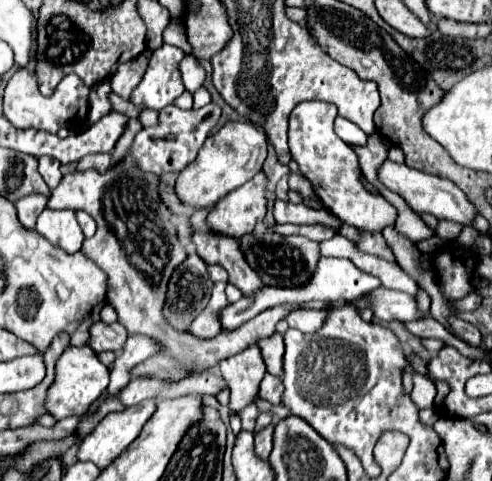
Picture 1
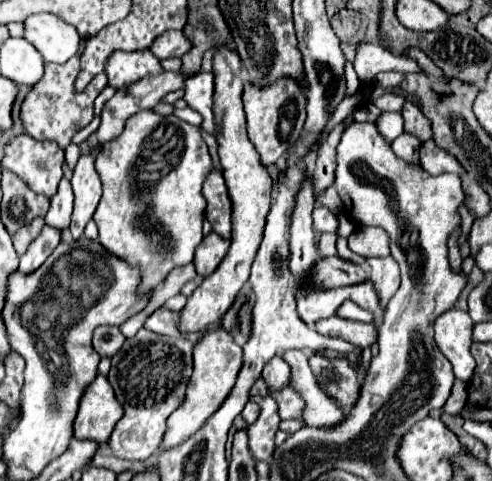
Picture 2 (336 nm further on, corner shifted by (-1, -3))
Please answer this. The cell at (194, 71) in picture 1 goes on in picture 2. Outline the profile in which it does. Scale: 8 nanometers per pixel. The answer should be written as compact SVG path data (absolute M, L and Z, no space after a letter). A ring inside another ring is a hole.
M196 73L186 79L184 87L184 101L188 107L196 109L202 117L204 123L202 127L214 135L214 115L212 115L212 93L214 93L214 75L212 73Z

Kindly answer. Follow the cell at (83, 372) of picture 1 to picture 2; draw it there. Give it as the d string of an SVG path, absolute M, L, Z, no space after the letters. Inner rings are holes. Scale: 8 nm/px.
M98 375L92 381L92 387L80 397L80 411L74 419L74 437L106 445L122 413L122 405L116 401L108 379Z

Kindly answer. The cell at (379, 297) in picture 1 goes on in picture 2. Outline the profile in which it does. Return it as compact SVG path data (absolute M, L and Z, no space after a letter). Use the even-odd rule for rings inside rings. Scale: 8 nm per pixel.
M452 307L452 311L444 311L444 315L438 315L434 323L436 345L452 363L456 379L464 383L468 383L474 371L474 357L470 355L472 327L474 323L470 315L456 307Z

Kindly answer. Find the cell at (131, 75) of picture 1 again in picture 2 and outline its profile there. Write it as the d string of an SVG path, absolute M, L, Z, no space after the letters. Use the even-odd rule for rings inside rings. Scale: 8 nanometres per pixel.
M166 31L150 45L152 55L156 55L160 61L168 57L182 57L188 49L190 41L184 37L182 31Z

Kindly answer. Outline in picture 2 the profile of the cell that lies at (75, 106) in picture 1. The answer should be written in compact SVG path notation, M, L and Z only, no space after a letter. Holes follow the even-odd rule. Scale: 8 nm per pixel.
M74 55L68 63L62 65L52 65L52 63L44 65L44 75L28 91L26 99L20 105L20 119L30 137L40 141L54 139L62 149L66 149L66 145L72 141L72 135L94 119L92 105L98 93L106 87L106 75L104 73L96 75L82 93L74 93L74 79L78 75L78 69L80 69L78 55Z

